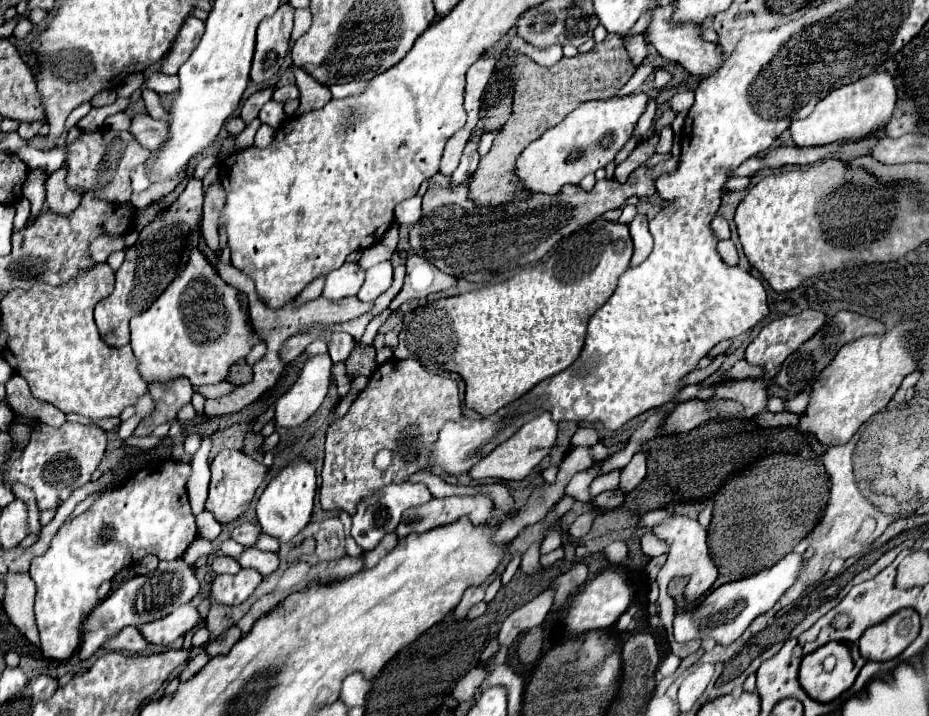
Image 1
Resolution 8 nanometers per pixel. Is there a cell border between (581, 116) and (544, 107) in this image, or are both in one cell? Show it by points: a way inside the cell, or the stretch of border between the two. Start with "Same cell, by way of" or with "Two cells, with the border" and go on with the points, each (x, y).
Two cells, with the border (524, 184), (517, 176), (516, 161), (521, 152), (531, 142), (540, 138), (549, 128), (559, 124), (579, 104), (591, 100), (606, 100), (615, 97)

